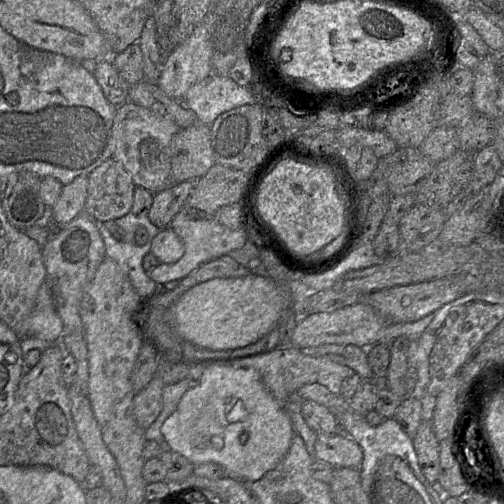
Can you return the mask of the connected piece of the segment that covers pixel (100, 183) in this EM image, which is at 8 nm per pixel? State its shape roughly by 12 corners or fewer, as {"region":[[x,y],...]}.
{"region":[[113,157],[88,175],[84,211],[116,220],[135,184]]}

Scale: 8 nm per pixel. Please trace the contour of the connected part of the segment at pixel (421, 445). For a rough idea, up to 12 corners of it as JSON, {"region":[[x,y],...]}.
{"region":[[422,421],[412,441],[421,473],[437,485],[439,441]]}

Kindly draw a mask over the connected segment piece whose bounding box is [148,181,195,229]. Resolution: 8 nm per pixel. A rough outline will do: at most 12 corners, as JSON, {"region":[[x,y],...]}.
{"region":[[195,181],[154,194],[148,218],[169,228],[185,206]]}

